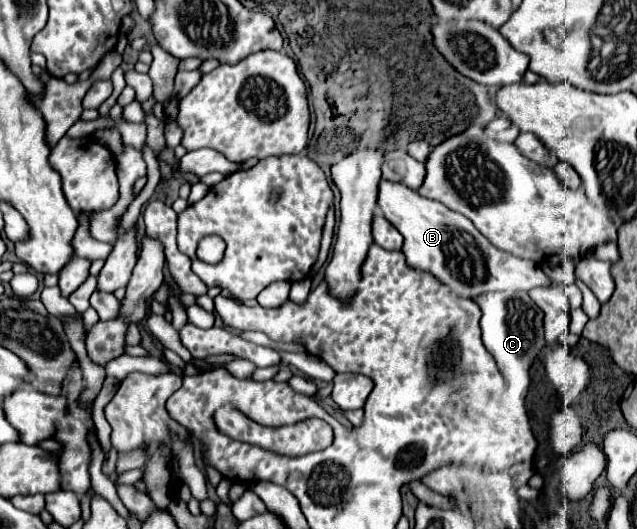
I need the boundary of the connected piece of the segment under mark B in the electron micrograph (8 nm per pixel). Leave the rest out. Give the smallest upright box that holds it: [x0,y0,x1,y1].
[377,179,553,299]

